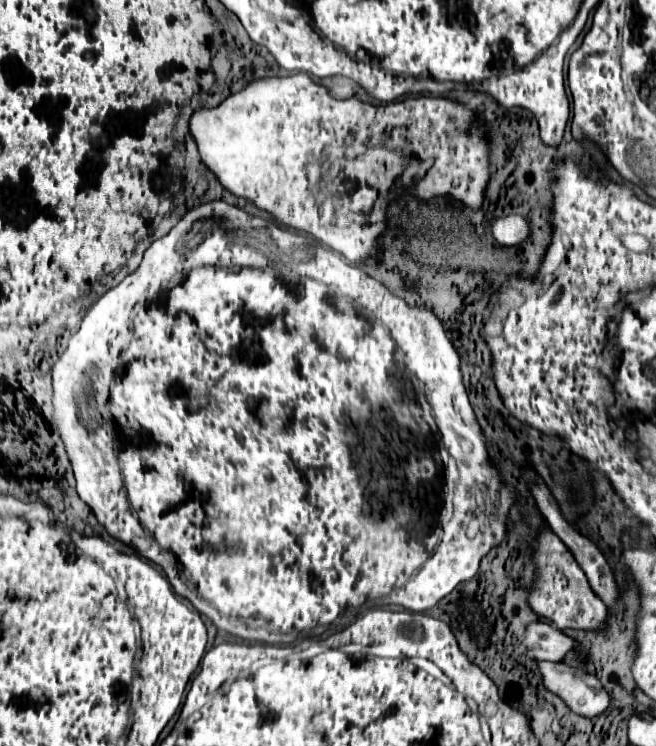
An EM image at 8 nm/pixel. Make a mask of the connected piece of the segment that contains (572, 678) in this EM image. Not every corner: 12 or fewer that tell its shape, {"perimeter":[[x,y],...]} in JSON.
{"perimeter":[[539,662],[545,688],[575,714],[609,710],[595,674],[563,662]]}

